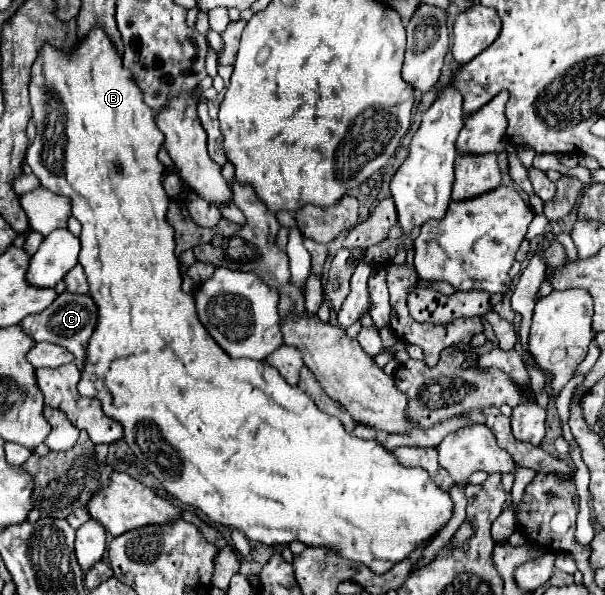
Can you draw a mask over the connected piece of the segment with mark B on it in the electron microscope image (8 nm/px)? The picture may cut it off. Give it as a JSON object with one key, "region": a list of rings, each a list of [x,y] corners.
{"region":[[[92,28],[92,32],[84,36],[84,40],[78,40],[78,44],[74,44],[68,50],[56,48],[46,42],[38,52],[36,62],[32,64],[28,88],[30,88],[30,104],[32,104],[32,122],[36,124],[36,140],[26,150],[26,162],[30,164],[34,176],[40,180],[42,188],[70,198],[72,216],[82,224],[82,232],[80,232],[82,250],[80,250],[78,262],[86,272],[88,284],[90,284],[90,296],[98,306],[98,322],[86,348],[86,360],[78,382],[78,394],[88,398],[98,396],[98,400],[102,402],[104,414],[108,414],[112,420],[122,424],[126,444],[132,448],[136,458],[140,458],[144,466],[160,480],[166,492],[170,492],[174,498],[178,498],[184,504],[200,508],[210,520],[224,526],[238,528],[252,542],[276,546],[276,544],[290,544],[292,540],[300,540],[308,546],[332,546],[344,558],[364,564],[372,568],[372,572],[376,574],[388,572],[396,562],[408,558],[408,554],[420,542],[438,534],[452,516],[452,498],[430,480],[426,470],[400,466],[392,456],[392,452],[384,450],[382,444],[372,440],[360,440],[354,434],[348,434],[334,416],[324,414],[314,404],[314,400],[310,400],[300,388],[292,388],[280,376],[280,372],[276,372],[276,368],[272,368],[270,364],[248,360],[248,358],[238,358],[238,360],[230,358],[200,324],[194,308],[194,298],[180,290],[182,276],[178,268],[178,258],[174,254],[174,230],[166,222],[166,208],[170,198],[162,188],[164,166],[158,160],[158,150],[164,142],[164,134],[158,130],[154,122],[154,112],[144,104],[144,96],[140,96],[140,88],[136,88],[136,80],[132,80],[132,72],[124,68],[122,56],[116,52],[116,46],[112,44],[112,40],[108,40],[108,34],[102,28]]]}

